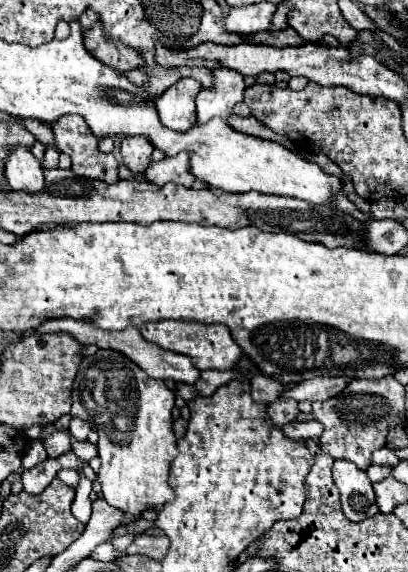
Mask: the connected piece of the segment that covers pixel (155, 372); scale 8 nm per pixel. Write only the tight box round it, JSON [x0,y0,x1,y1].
[37,319,199,383]

